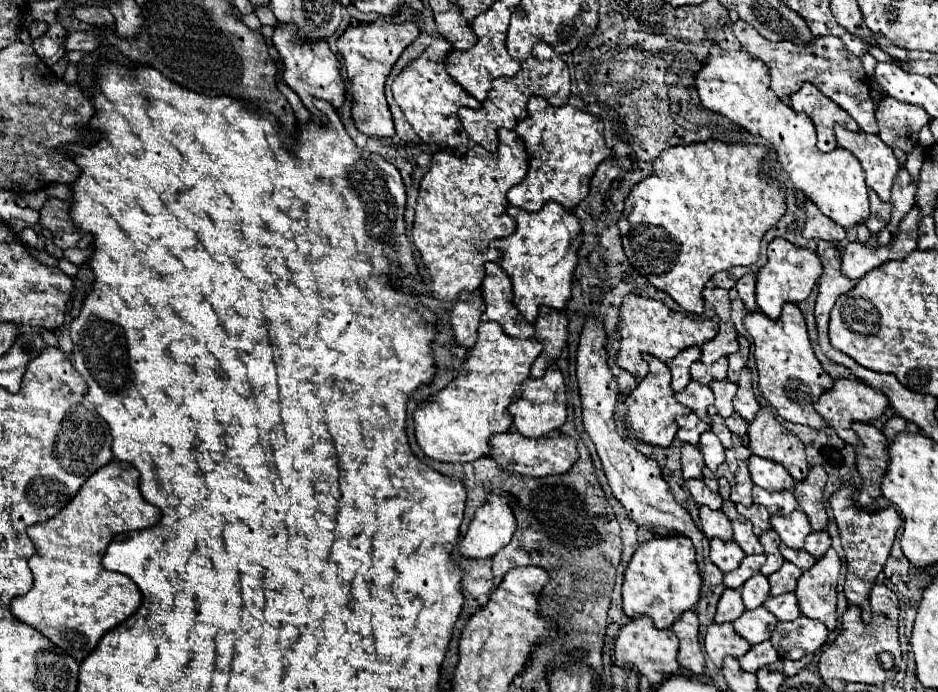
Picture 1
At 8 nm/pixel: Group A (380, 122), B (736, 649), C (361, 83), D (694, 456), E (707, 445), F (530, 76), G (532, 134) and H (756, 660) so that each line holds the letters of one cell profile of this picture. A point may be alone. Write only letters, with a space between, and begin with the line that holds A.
A C
B
D
E
F
G
H

